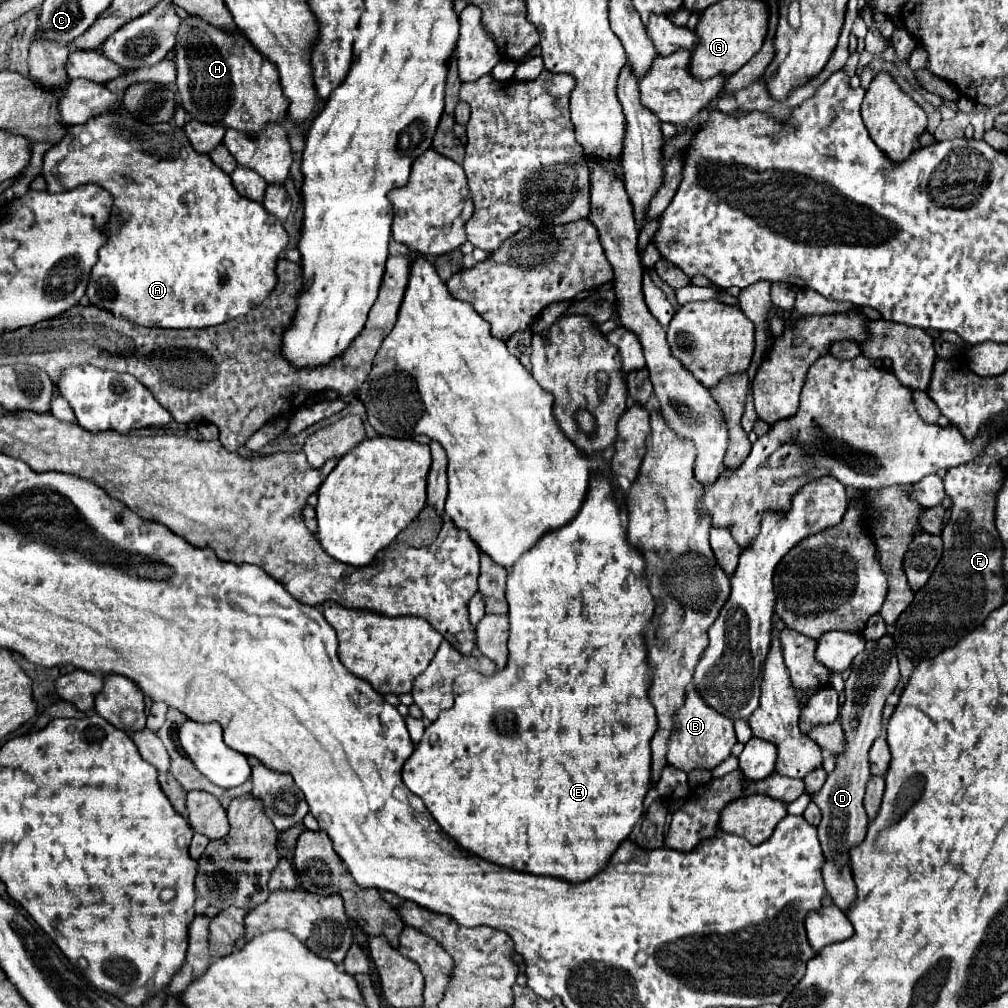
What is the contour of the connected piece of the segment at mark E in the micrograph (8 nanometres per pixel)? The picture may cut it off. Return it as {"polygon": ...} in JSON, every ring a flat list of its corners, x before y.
{"polygon":[[593,477,591,479,591,485,589,485,589,493,587,493,587,499,579,511,579,515,567,523,565,527,557,529,557,531,551,531,547,535,543,535,537,545,533,549,529,549,527,553,521,555,521,559,509,569,509,579,507,579,507,601,509,601,509,621,511,621,511,633,509,633,509,661,505,665,505,669,493,673,493,675,481,675,481,673,475,673,475,671,467,671,463,675,459,675,455,681,453,681,453,695,455,695,455,705,447,711,441,711,439,717,425,729,425,735,423,739,419,741,419,745,415,747,415,753,407,759,405,767,403,767,403,783,417,795,423,799,427,811,435,817,435,821,443,827,443,831,455,839,455,843,459,843,465,851,477,855,477,857,483,857,491,863,497,863,501,867,509,867,509,869,515,869,515,871,521,871,521,873,531,873,531,875,545,875,545,877,555,877,555,879,563,879,563,881,569,881,569,883,581,883,581,881,587,881,591,879,593,875,597,875,599,871,605,869,605,865,609,863,611,855,615,853,615,849,619,847,619,843,623,843,625,839,629,839,629,833,633,831,635,823,641,821,643,813,645,813,645,807,643,807,643,801,645,801,645,795,651,787,651,737,653,737,653,731,657,729,657,717,655,717,655,707,651,705,649,701,649,679,651,679,651,669,647,665,647,645,645,645,645,639,643,639,643,631,645,629,651,629,653,627,653,619,655,619,655,601,653,601,653,595,649,593,649,581,645,579,645,559,639,555,639,551,635,551,633,547,629,547,627,543,627,529,623,527,623,515,619,511,619,505,613,497,613,485,603,479,603,477]]}

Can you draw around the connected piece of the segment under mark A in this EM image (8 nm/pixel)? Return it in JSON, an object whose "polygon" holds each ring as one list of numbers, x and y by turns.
{"polygon":[[115,109,115,111,107,111,101,113,97,117,91,117,89,121,85,121,83,125,69,125,67,127,67,135,63,141,55,143,43,159,43,171,41,175,45,177,47,183,47,191,49,193,63,193,63,191,71,191,79,185,85,183,95,183,103,189,107,189,113,197,113,207,109,213,109,221,103,227,103,233,107,237,107,243,99,249,99,259,91,269,89,275,89,285,85,295,89,297,89,301,99,307,99,309,107,309,111,311,115,317,127,319,131,323,137,325,145,325,145,327,163,327,163,329,201,329,201,327,213,327,213,325,221,325,225,321,231,321,239,315,245,315,249,309,253,309,257,303,261,303,263,299,269,297,269,293,273,291,273,287,277,285,277,275,275,275,275,265,277,265,277,257,279,253,285,249,287,245,287,231,283,229,281,221,271,217,261,203,251,201,243,195,239,195,231,183,231,177,227,173,223,173,219,167,215,167,215,163,211,163,209,155,201,155,195,153,195,149,191,147,185,131,177,125,171,123,157,123,157,125,145,125,135,121,125,109]]}

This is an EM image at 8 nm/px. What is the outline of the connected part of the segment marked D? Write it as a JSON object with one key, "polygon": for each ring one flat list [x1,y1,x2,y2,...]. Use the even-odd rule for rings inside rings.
{"polygon":[[885,635,879,641,867,641,865,651,853,659,851,675,845,681,845,703,839,715,839,723,845,735,845,751,835,755,835,769,827,775,823,787,815,795,811,795,811,799,823,813,823,819,817,827,823,855,827,859,833,859,837,865,849,865,849,849,859,845,867,833,869,819,863,809,865,785,871,779,867,753,873,745,873,739,879,735,885,699,893,693,897,681,899,667,893,651,893,639]]}

